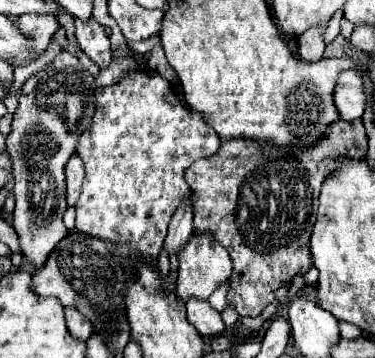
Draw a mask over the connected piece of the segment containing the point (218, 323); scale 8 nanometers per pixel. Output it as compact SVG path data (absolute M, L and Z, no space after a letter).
M189 299L185 303L187 307L187 321L205 337L215 337L221 335L225 329L225 323L221 315L203 299Z

